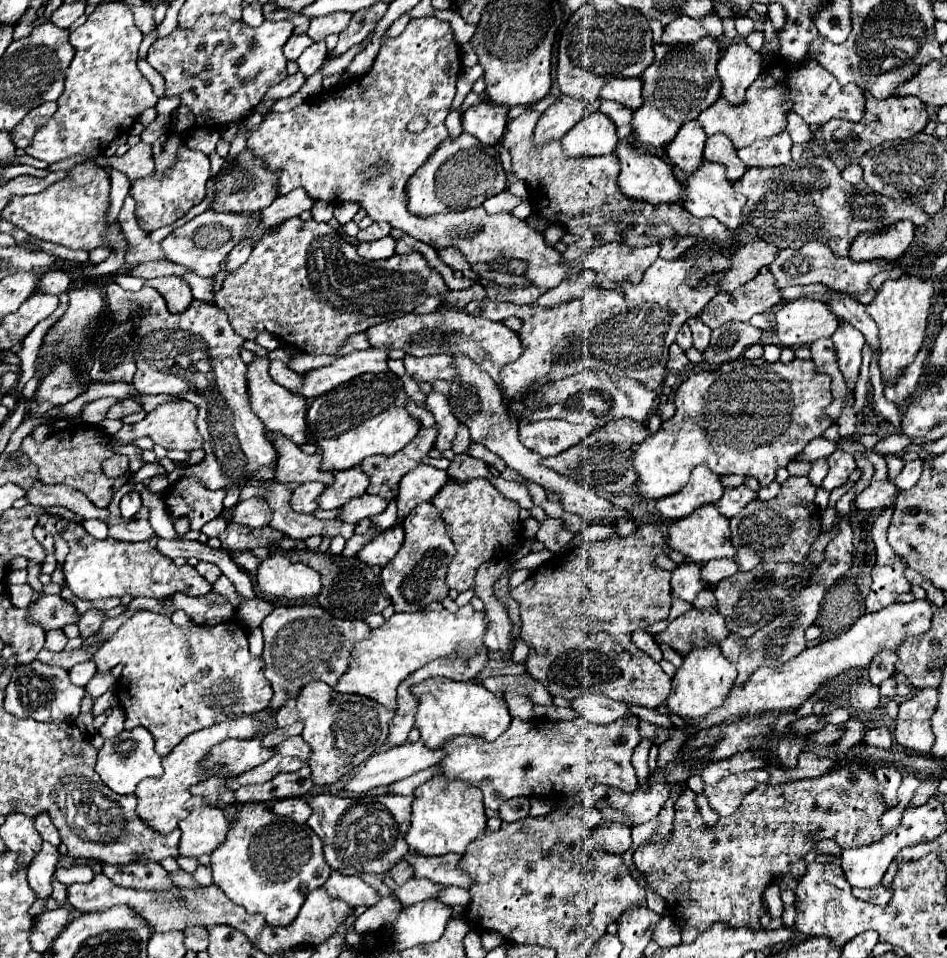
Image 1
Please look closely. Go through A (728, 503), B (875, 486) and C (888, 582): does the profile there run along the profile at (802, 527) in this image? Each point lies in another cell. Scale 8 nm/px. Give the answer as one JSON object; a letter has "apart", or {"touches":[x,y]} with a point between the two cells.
{"A":{"touches":[743,508]},"B":"apart","C":"apart"}

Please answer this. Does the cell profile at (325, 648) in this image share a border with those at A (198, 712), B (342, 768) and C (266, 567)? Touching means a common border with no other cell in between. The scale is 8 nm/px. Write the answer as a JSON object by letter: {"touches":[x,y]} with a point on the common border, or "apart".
{"A":{"touches":[267,680]},"B":{"touches":[298,689]},"C":{"touches":[294,604]}}

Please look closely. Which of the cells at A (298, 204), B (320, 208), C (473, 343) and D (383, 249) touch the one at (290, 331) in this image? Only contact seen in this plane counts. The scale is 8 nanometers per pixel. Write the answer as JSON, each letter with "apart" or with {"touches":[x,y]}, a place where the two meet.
{"A":{"touches":[283,220]},"B":{"touches":[319,220]},"C":{"touches":[388,319]},"D":{"touches":[370,259]}}

